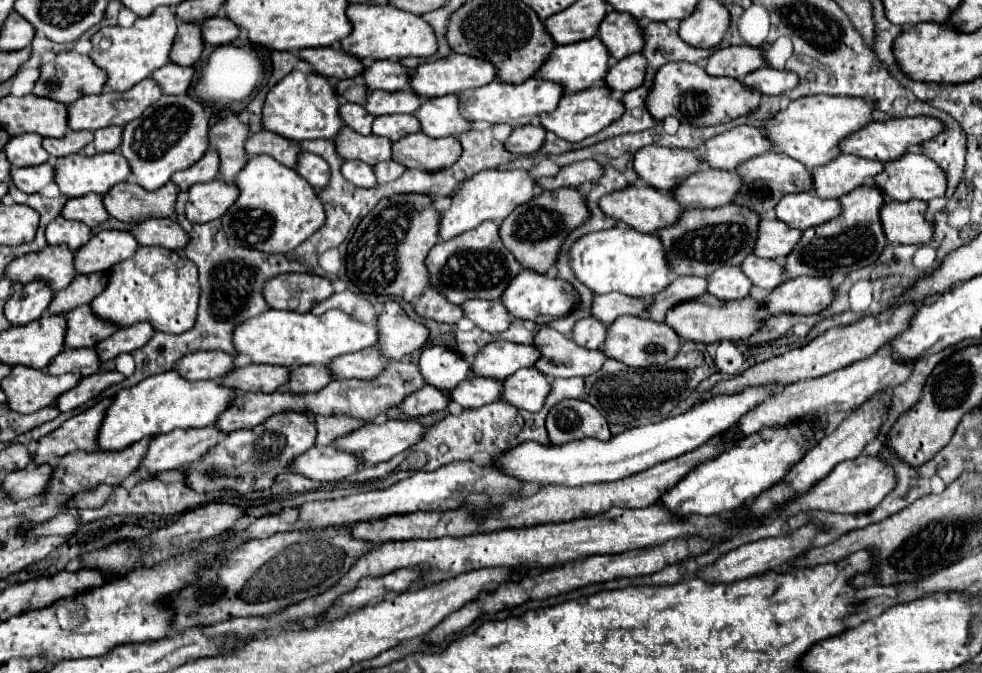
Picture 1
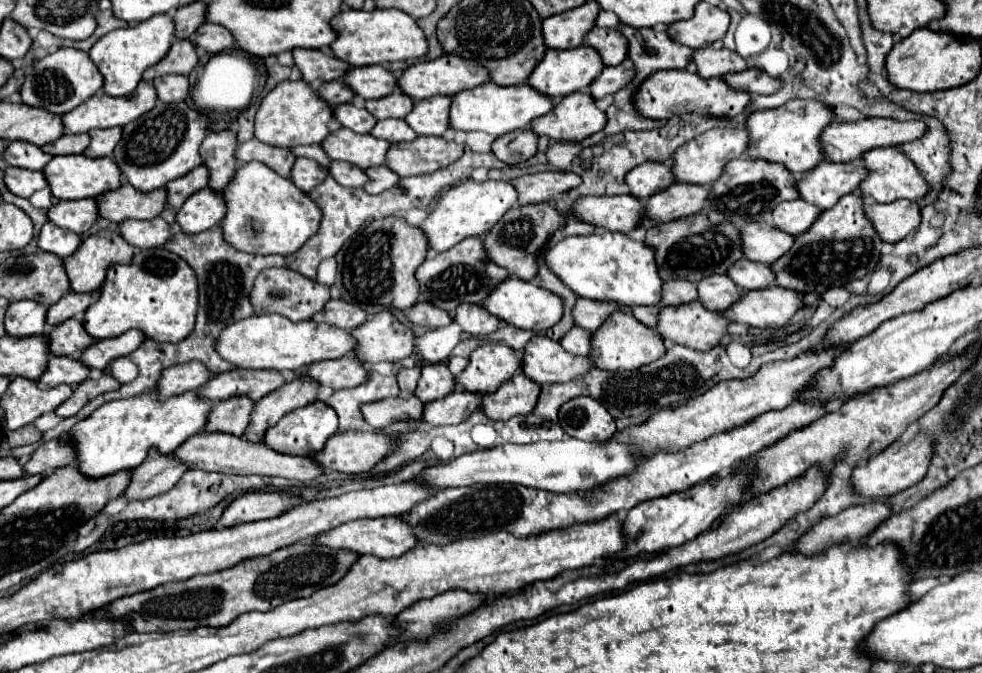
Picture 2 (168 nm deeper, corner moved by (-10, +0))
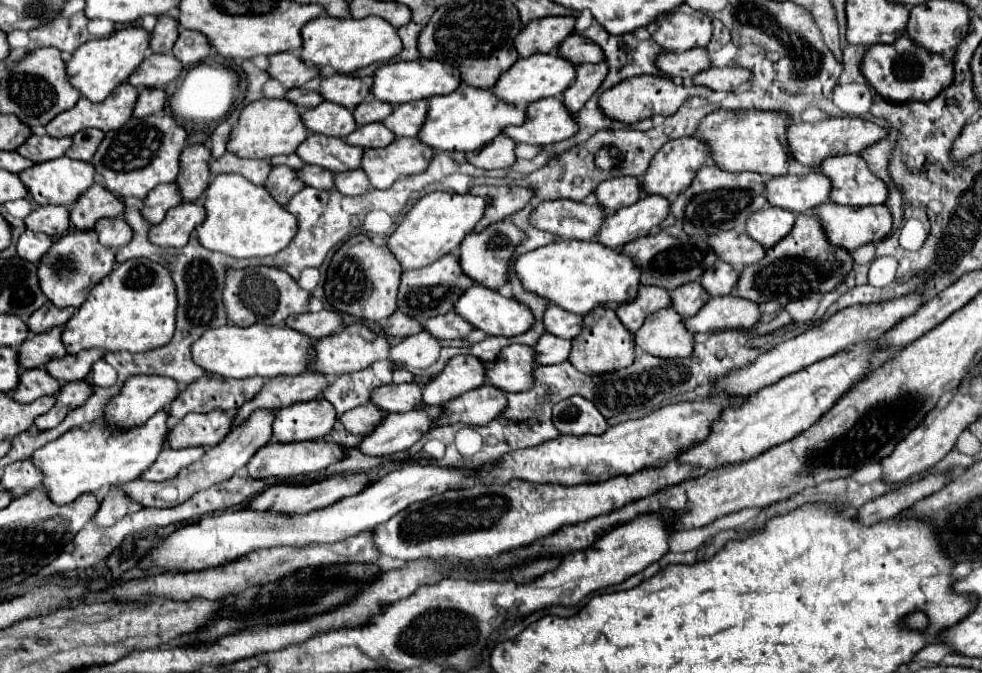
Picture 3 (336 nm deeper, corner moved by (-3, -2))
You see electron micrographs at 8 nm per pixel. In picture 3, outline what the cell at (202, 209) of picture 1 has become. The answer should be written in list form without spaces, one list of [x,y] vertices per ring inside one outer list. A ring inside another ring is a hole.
[[[180,203],[170,209],[162,223],[152,225],[148,231],[150,243],[158,247],[184,247],[192,231],[206,219],[206,211],[200,203]]]

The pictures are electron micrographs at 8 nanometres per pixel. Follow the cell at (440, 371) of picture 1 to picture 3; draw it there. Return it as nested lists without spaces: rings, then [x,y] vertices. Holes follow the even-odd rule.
[[[404,383],[404,385],[380,385],[376,391],[372,391],[370,401],[386,413],[404,413],[414,409],[422,399],[422,389],[416,383]]]

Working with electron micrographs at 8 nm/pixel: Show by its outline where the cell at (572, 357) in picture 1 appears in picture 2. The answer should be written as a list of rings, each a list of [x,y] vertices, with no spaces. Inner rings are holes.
[[[537,333],[523,351],[523,373],[533,379],[539,385],[545,383],[563,383],[563,381],[575,381],[583,377],[583,373],[591,371],[595,365],[591,365],[589,357],[579,357],[573,353],[565,353],[563,345],[559,341],[551,341],[545,337],[545,333]]]

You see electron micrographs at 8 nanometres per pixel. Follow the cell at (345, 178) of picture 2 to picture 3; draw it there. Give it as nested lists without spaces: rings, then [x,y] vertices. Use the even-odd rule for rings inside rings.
[[[304,165],[302,169],[296,171],[298,177],[304,181],[304,185],[314,187],[314,189],[332,189],[332,179],[334,175],[330,171],[324,171],[322,167],[312,167],[312,165]]]

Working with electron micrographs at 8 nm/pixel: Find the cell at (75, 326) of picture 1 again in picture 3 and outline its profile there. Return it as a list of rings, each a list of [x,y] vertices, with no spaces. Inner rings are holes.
[[[60,327],[50,329],[48,333],[30,335],[18,349],[20,369],[36,369],[48,363],[50,359],[58,359],[66,355],[66,349],[60,341]]]

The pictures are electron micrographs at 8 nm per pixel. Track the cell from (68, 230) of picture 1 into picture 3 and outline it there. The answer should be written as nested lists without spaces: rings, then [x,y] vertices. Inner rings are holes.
[[[24,231],[16,243],[16,253],[22,259],[28,259],[30,263],[36,263],[52,245],[52,239],[44,233],[32,233]]]

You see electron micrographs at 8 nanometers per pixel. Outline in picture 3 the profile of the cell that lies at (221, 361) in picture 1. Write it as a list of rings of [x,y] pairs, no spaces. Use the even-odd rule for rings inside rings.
[[[156,375],[128,377],[124,381],[124,387],[120,389],[120,395],[114,395],[108,401],[108,407],[104,409],[104,415],[102,415],[102,423],[106,427],[118,427],[118,429],[138,427],[140,423],[146,423],[154,413],[168,409],[168,405],[176,399],[176,395],[178,395],[178,385],[172,379],[156,377]]]

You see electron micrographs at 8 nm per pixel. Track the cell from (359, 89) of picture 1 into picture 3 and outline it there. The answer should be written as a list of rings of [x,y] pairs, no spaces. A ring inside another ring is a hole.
[[[290,89],[284,95],[284,99],[288,99],[290,103],[294,103],[300,109],[312,109],[312,107],[316,107],[316,105],[320,105],[324,101],[320,93],[314,93],[314,91],[308,93],[308,91],[302,91],[302,89]]]

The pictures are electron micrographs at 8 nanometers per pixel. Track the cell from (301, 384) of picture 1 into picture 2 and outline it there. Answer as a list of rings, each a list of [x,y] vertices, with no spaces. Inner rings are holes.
[[[293,377],[293,381],[285,383],[281,389],[255,403],[255,411],[251,415],[245,437],[253,443],[261,441],[263,433],[273,427],[285,413],[319,401],[319,389],[321,385],[315,385],[315,381],[307,381],[307,377]]]

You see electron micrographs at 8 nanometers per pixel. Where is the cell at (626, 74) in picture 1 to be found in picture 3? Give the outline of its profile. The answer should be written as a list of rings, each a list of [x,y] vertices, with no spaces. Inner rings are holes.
[[[604,61],[596,65],[578,65],[572,85],[562,93],[564,107],[568,107],[572,115],[576,115],[584,107],[584,103],[592,97],[592,93],[600,87],[606,73],[608,65]]]

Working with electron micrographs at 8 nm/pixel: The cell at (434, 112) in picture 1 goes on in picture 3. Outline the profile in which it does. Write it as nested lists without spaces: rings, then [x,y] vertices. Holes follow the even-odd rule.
[[[404,103],[388,115],[382,123],[396,135],[396,137],[416,137],[420,131],[420,125],[424,125],[424,119],[428,115],[428,103]]]

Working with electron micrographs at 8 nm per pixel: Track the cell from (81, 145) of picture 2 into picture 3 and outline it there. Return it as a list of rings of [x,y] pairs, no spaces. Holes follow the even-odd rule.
[[[30,135],[30,139],[26,139],[16,151],[20,155],[24,155],[26,159],[34,161],[34,163],[42,163],[42,161],[50,161],[56,157],[62,157],[66,153],[66,149],[72,145],[70,137],[50,137],[50,135]]]

